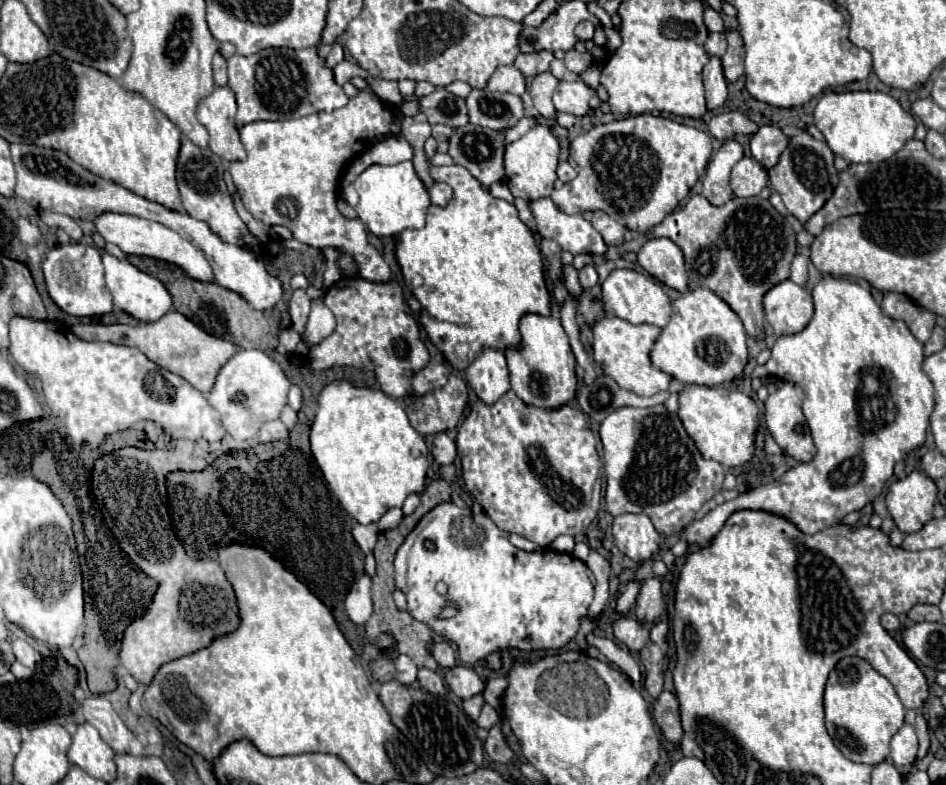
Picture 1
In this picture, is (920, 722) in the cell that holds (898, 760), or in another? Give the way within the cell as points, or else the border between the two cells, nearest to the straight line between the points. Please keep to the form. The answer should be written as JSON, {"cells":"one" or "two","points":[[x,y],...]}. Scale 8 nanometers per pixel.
{"cells":"two","points":[[914,725],[915,732],[918,736],[918,753],[916,761],[914,763],[915,766]]}

